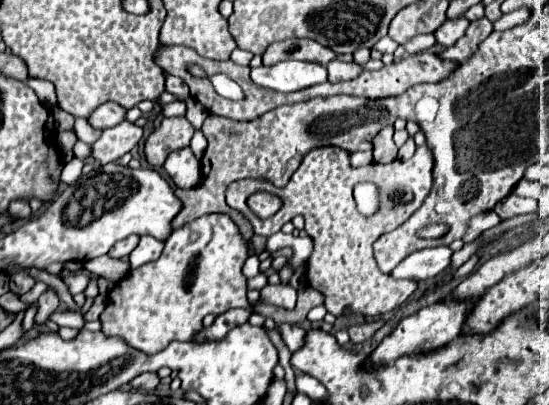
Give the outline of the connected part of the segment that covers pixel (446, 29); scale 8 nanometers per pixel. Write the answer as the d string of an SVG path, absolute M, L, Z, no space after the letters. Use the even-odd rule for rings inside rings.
M466 18L446 20L446 22L438 28L438 32L434 32L438 44L442 44L442 46L454 46L454 44L466 34L468 26L470 26L470 20L466 20Z

